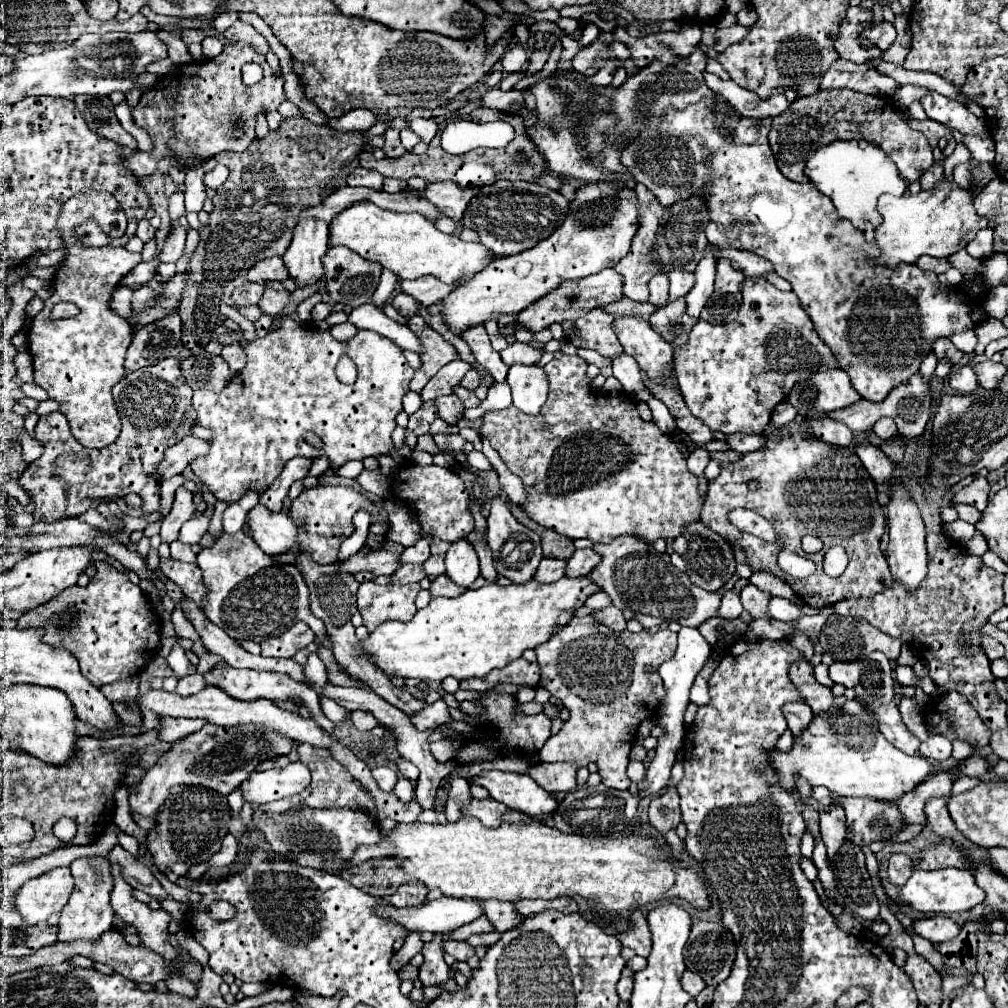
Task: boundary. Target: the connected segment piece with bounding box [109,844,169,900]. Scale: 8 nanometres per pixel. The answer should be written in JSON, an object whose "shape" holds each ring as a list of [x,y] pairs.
{"shape":[[[119,844],[113,846],[113,850],[109,852],[111,862],[117,862],[121,866],[121,876],[127,880],[127,884],[131,884],[135,890],[143,890],[147,894],[151,894],[153,898],[161,900],[167,898],[169,894],[161,888],[161,884],[157,882],[157,878],[151,874],[151,870],[141,864],[135,856],[131,856],[127,850],[123,850]]]}

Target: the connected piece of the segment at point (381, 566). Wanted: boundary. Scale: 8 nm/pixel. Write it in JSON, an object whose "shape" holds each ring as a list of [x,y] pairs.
{"shape":[[[381,550],[381,552],[373,552],[369,556],[351,556],[345,564],[343,564],[343,570],[355,574],[359,570],[369,570],[377,576],[381,574],[395,574],[397,570],[401,568],[401,554],[395,554],[395,552],[387,552],[387,550]]]}

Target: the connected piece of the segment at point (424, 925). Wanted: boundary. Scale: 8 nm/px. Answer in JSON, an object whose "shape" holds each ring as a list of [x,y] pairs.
{"shape":[[[441,898],[433,902],[423,902],[413,908],[395,908],[383,902],[375,908],[381,918],[391,918],[409,932],[451,932],[463,924],[469,924],[481,916],[481,906],[477,900],[463,898]]]}

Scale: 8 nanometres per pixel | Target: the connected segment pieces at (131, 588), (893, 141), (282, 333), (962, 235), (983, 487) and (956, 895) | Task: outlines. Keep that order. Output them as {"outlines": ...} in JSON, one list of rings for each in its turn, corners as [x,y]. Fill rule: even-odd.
{"outlines":[[[[99,560],[97,562],[97,574],[95,578],[85,586],[71,586],[67,590],[63,590],[63,594],[55,596],[51,602],[45,602],[29,612],[25,612],[19,622],[17,628],[43,628],[45,636],[43,640],[51,646],[63,646],[69,652],[73,652],[73,656],[79,660],[81,666],[81,674],[97,688],[101,688],[103,684],[111,684],[115,680],[121,678],[129,678],[129,676],[137,676],[137,672],[141,672],[141,668],[145,668],[159,652],[159,616],[149,610],[149,602],[145,598],[145,594],[141,592],[139,586],[135,586],[129,576],[125,576],[123,572],[111,568],[107,562]]],[[[819,90],[815,94],[801,96],[783,114],[773,118],[769,132],[769,144],[777,166],[781,174],[793,182],[807,182],[807,176],[803,174],[807,156],[837,138],[865,138],[879,146],[897,164],[901,178],[907,182],[919,180],[933,164],[933,152],[927,138],[903,122],[889,98],[871,98],[853,90]]],[[[283,318],[281,320],[283,326],[275,332],[269,332],[265,338],[257,338],[253,340],[251,344],[247,344],[245,340],[241,340],[241,346],[247,354],[247,366],[243,368],[241,374],[237,374],[227,386],[223,392],[215,394],[215,392],[205,392],[205,390],[195,390],[193,392],[193,408],[197,410],[197,416],[199,416],[199,424],[205,426],[205,428],[211,428],[215,432],[215,440],[211,442],[211,450],[209,450],[209,456],[203,456],[203,458],[197,458],[191,468],[195,472],[195,476],[199,480],[203,480],[209,490],[215,494],[217,500],[225,500],[225,502],[237,502],[245,490],[259,490],[259,492],[265,492],[269,488],[269,484],[281,474],[283,466],[295,458],[295,456],[305,456],[305,458],[319,458],[319,456],[327,456],[331,460],[331,466],[343,466],[345,462],[349,460],[363,460],[367,456],[379,456],[379,454],[389,454],[389,450],[393,450],[393,442],[391,442],[391,432],[393,428],[397,426],[395,424],[395,416],[403,410],[401,406],[401,400],[403,396],[409,392],[409,382],[415,374],[415,370],[407,364],[405,356],[403,356],[403,350],[399,346],[395,346],[389,338],[383,338],[375,332],[369,332],[369,330],[359,330],[355,334],[355,338],[351,338],[347,344],[341,344],[337,342],[329,332],[319,332],[317,328],[307,328],[307,326],[301,326],[297,324],[293,318]],[[341,354],[347,354],[355,364],[357,364],[357,370],[359,370],[359,376],[357,376],[357,382],[351,384],[351,386],[345,386],[337,380],[335,376],[335,366],[341,358]]],[[[947,180],[929,192],[891,198],[889,208],[881,208],[879,198],[877,210],[883,216],[883,222],[877,228],[877,244],[883,254],[877,260],[891,268],[895,268],[899,262],[913,264],[923,254],[933,258],[947,258],[961,250],[961,242],[965,248],[979,230],[987,228],[987,218],[979,216],[973,208],[973,192],[969,188],[961,190],[955,182]]],[[[977,478],[969,486],[965,486],[961,492],[957,492],[953,496],[951,506],[953,504],[971,504],[977,510],[983,512],[985,506],[987,506],[987,500],[989,500],[989,482],[985,478]]],[[[915,870],[907,884],[901,888],[901,902],[913,906],[923,914],[957,914],[965,912],[985,900],[985,892],[979,890],[973,874],[969,870]]]]}

